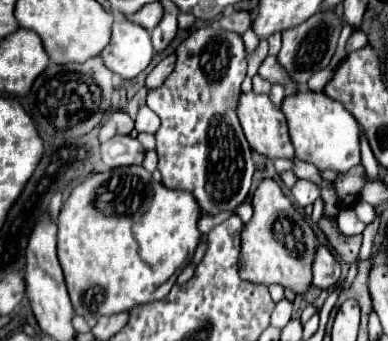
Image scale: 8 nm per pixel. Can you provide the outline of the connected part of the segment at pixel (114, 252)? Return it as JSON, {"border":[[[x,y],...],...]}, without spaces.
{"border":[[[120,166],[82,180],[70,192],[58,214],[58,260],[64,270],[74,314],[84,318],[112,316],[156,300],[158,288],[168,282],[168,278],[188,260],[190,252],[196,250],[200,238],[196,228],[198,218],[200,206],[188,192],[162,186],[158,188],[156,200],[152,176],[142,166]]]}

